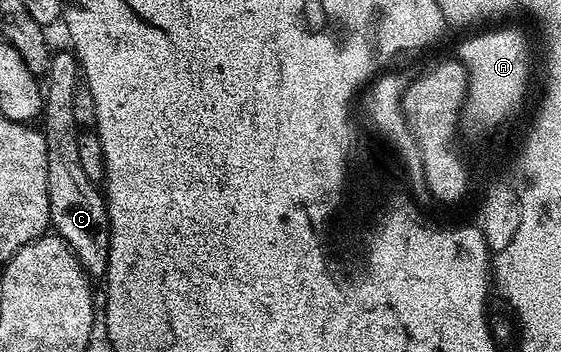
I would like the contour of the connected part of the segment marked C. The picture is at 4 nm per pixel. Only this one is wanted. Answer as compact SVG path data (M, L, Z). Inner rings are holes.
M69 49L57 51L44 77L44 133L48 148L48 204L53 233L72 248L76 260L94 280L106 277L110 255L110 221L103 191L80 164L80 127L74 115L74 101L80 85L78 59Z

